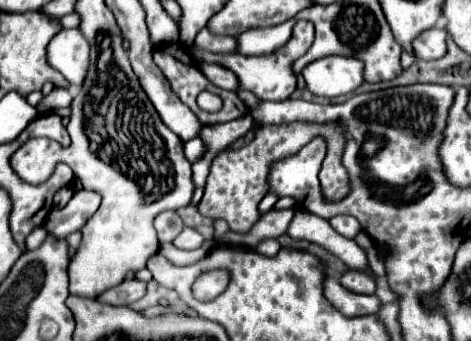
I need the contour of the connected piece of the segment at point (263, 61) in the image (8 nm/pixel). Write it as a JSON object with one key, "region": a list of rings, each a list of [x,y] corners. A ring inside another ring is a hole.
{"region":[[[299,20],[295,24],[295,30],[293,30],[293,38],[287,42],[285,48],[281,48],[279,52],[271,54],[271,56],[239,56],[239,54],[211,54],[211,52],[205,52],[201,48],[193,48],[193,56],[201,58],[203,62],[215,62],[215,64],[221,64],[225,68],[231,68],[239,82],[241,82],[241,88],[257,94],[261,100],[271,100],[271,102],[279,102],[279,100],[287,100],[293,90],[295,90],[295,74],[291,70],[291,62],[299,56],[303,56],[307,52],[307,48],[311,46],[313,42],[313,36],[315,36],[315,28],[311,22],[307,20]]]}

